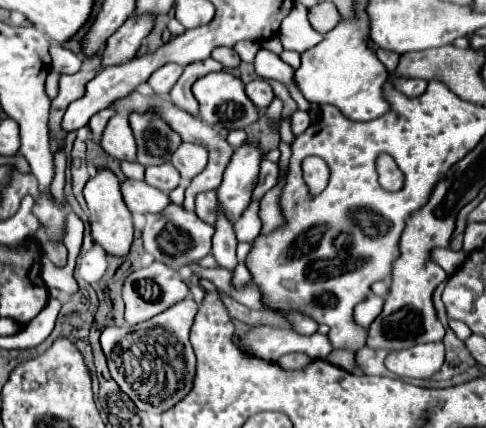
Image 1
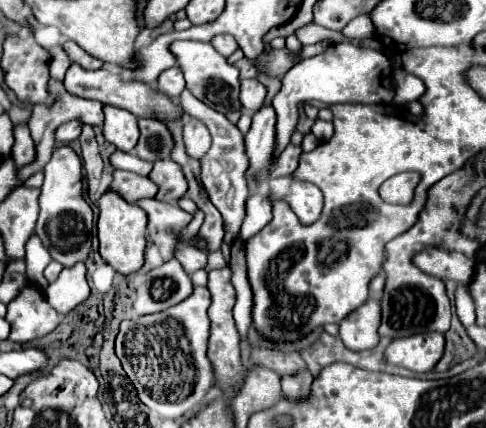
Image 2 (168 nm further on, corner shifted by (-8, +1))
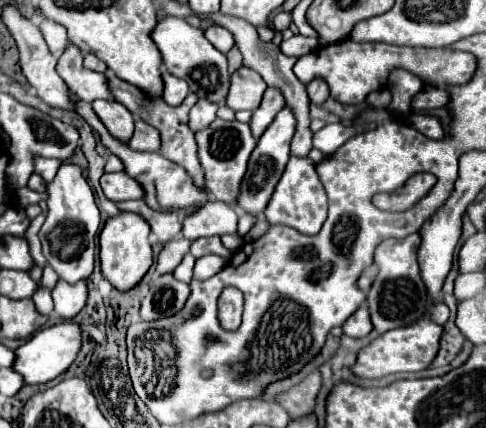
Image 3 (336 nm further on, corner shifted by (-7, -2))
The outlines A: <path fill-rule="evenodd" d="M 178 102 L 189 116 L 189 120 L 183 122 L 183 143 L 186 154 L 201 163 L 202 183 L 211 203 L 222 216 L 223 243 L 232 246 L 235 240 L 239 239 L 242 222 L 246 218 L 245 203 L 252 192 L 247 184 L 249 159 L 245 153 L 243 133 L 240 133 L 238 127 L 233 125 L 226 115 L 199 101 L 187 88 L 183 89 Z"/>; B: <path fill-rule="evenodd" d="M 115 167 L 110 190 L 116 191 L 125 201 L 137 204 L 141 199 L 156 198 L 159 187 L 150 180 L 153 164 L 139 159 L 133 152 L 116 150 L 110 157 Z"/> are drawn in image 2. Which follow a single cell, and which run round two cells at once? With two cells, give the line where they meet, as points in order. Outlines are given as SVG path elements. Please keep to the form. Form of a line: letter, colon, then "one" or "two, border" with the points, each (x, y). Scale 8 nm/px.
A: two, border (189, 118), (194, 117), (200, 120), (207, 128), (211, 138), (207, 151), (199, 161)
B: two, border (115, 170), (129, 170), (148, 176)

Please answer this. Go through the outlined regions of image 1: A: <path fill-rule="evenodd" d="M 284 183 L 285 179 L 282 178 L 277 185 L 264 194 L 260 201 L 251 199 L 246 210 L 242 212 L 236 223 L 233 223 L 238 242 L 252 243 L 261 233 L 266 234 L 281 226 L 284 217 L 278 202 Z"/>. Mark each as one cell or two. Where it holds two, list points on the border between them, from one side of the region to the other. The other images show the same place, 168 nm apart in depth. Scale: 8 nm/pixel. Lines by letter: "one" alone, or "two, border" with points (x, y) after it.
A: two, border (260, 201), (258, 215), (261, 221), (261, 232)

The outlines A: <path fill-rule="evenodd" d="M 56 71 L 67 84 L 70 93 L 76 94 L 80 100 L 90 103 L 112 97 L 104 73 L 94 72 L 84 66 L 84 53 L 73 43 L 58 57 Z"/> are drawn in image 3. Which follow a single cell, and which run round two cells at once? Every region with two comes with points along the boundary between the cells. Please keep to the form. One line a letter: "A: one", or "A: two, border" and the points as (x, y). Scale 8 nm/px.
A: one

